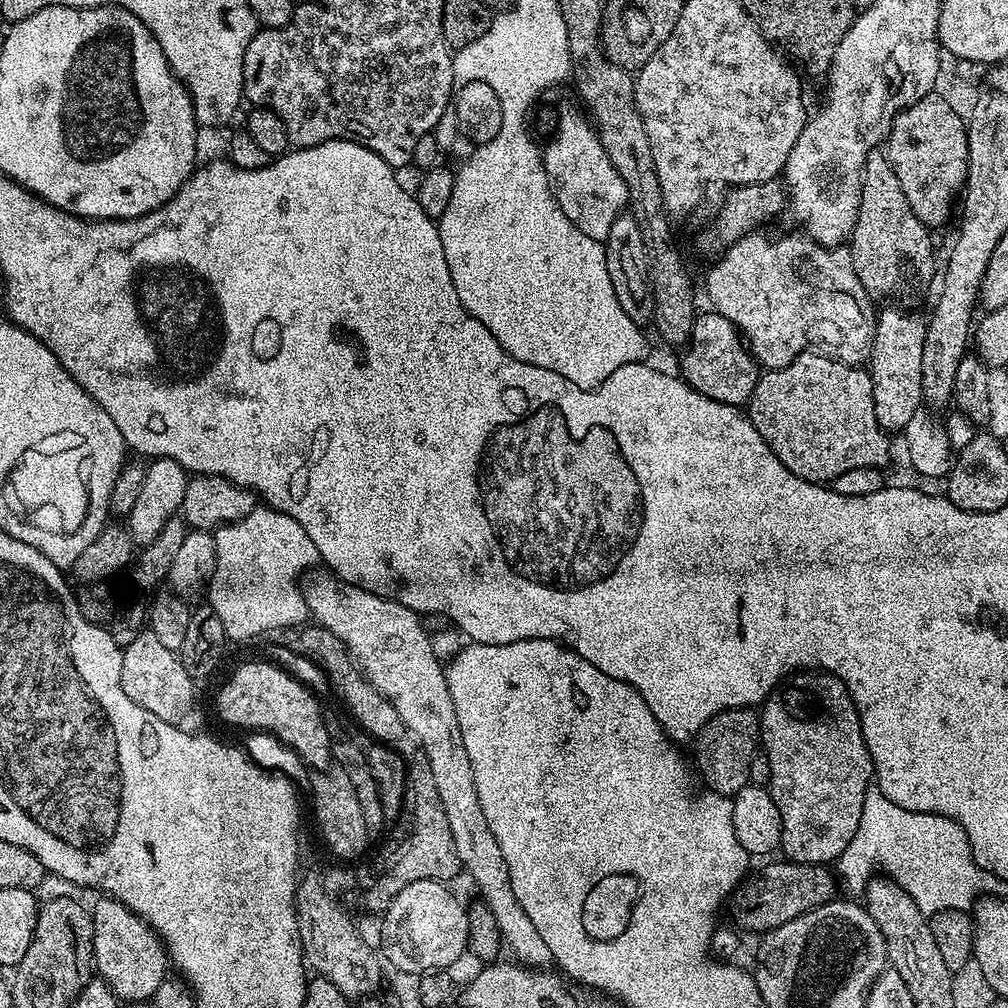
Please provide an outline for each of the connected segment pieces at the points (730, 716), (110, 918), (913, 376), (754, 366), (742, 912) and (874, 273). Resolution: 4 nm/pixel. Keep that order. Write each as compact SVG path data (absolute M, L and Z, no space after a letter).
M751 707L722 710L700 727L694 737L696 768L704 779L703 787L720 796L733 797L749 783L751 762L758 755L760 717Z
M100 898L96 905L91 905L92 925L94 926L94 938L92 939L92 958L94 972L99 979L106 982L106 986L116 995L121 1002L134 1000L151 1001L158 990L159 984L164 981L170 972L168 949L164 947L163 940L157 936L154 929L144 921L141 916L134 914L122 902L111 898Z
M884 306L876 316L876 333L872 339L870 371L872 373L872 389L874 390L874 414L878 414L881 428L889 434L899 433L914 417L916 411L924 404L922 394L922 346L926 338L928 325L925 317L915 316L912 312L903 312L900 306Z
M715 310L701 311L697 315L684 357L680 360L679 375L689 386L706 394L707 400L717 400L725 406L744 406L754 394L754 386L762 375L761 365L748 350L740 331L725 316Z
M780 858L777 864L768 864L764 872L753 871L733 891L731 923L737 929L763 934L782 926L810 910L837 899L838 876L831 867L822 864L796 864L793 860Z
M877 150L871 152L866 158L866 166L864 167L864 181L860 187L860 209L858 210L858 222L854 226L850 237L850 251L852 253L852 261L854 262L854 274L858 274L858 278L862 282L862 286L866 286L869 296L879 298L885 296L885 301L888 302L904 302L900 300L908 300L911 296L916 296L928 283L932 280L932 275L937 275L938 264L936 268L936 256L932 253L932 240L929 229L925 228L924 224L914 214L914 210L910 210L910 202L906 202L906 194L902 194L902 182L898 182L898 174L894 174L894 170L890 166L887 155L883 151Z

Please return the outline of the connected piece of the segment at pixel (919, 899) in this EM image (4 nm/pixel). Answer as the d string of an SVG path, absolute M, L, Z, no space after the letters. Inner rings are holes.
M872 786L869 787L864 799L858 830L854 834L854 838L850 838L850 846L846 846L846 850L842 850L839 860L835 861L834 868L843 887L845 884L850 891L856 892L852 894L860 894L867 888L868 881L873 879L875 872L872 871L876 867L880 867L884 871L881 873L887 879L902 886L902 890L906 890L906 894L910 894L910 898L914 898L918 910L922 910L924 915L929 918L942 910L971 909L976 901L981 899L982 893L1000 894L1006 888L1005 884L1001 880L997 880L995 876L980 871L978 862L974 862L974 854L970 850L966 830L962 830L962 826L958 826L958 822L933 812L906 810L902 806L890 802L890 798L886 798L886 794L882 794L879 788Z

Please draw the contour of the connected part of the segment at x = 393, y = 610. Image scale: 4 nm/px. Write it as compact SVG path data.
M323 571L312 574L317 576L309 575L308 585L305 583L302 588L309 617L319 627L330 630L330 634L342 638L360 672L372 683L374 690L378 690L378 694L386 697L390 706L398 710L398 718L402 718L405 729L416 735L416 740L420 743L417 744L419 751L426 754L430 770L434 773L434 786L438 786L438 798L442 798L446 822L450 822L450 834L454 834L454 850L460 859L461 869L472 875L472 880L480 891L479 899L484 901L494 914L503 947L507 951L508 948L512 951L511 959L530 968L547 969L553 963L550 946L546 946L542 934L538 934L538 926L534 926L534 922L530 922L529 916L526 915L526 910L522 910L510 886L510 870L506 866L506 858L502 858L502 850L498 850L498 842L486 822L486 814L482 814L474 782L474 770L470 766L470 758L462 742L462 730L458 730L458 713L454 710L454 698L450 698L448 677L442 671L442 664L436 661L436 648L432 645L423 622L420 621L423 620L421 613L402 606L391 596L379 596L368 592L356 584L340 579L331 571Z

